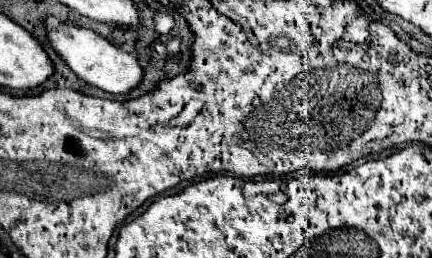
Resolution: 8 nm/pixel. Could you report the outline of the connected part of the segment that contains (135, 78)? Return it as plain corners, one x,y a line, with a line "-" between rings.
57,24
55,28
47,28
47,34
49,34
49,42
65,58
69,68
89,86
97,86
111,94
127,94
141,84
143,68
137,56
121,50
117,44
95,34
93,30
71,26
71,24

